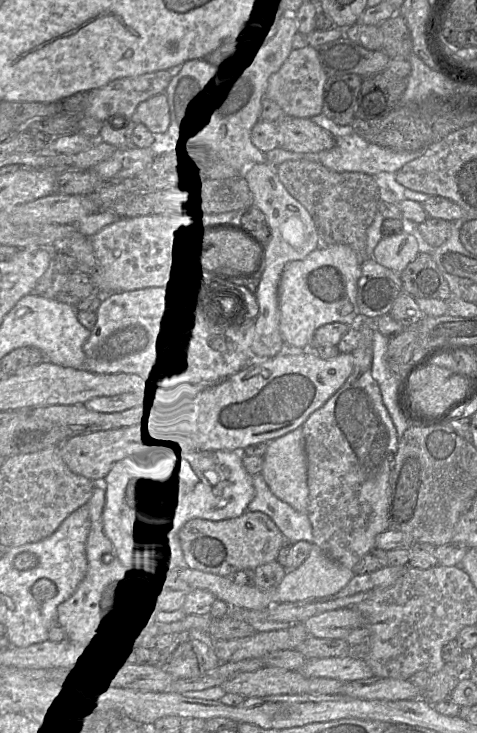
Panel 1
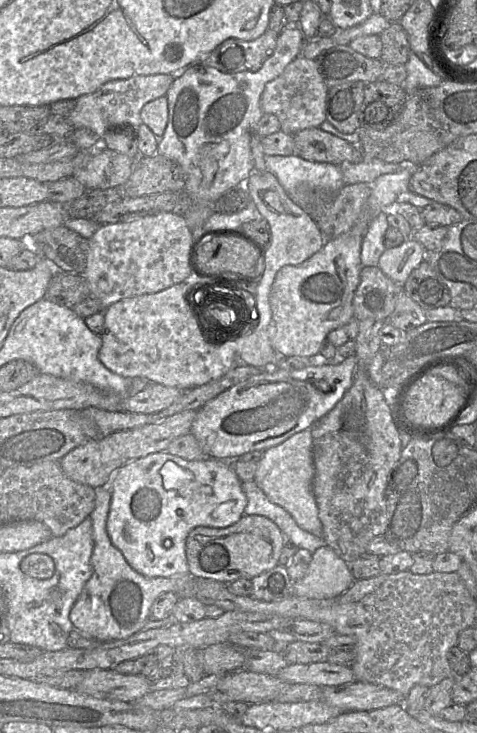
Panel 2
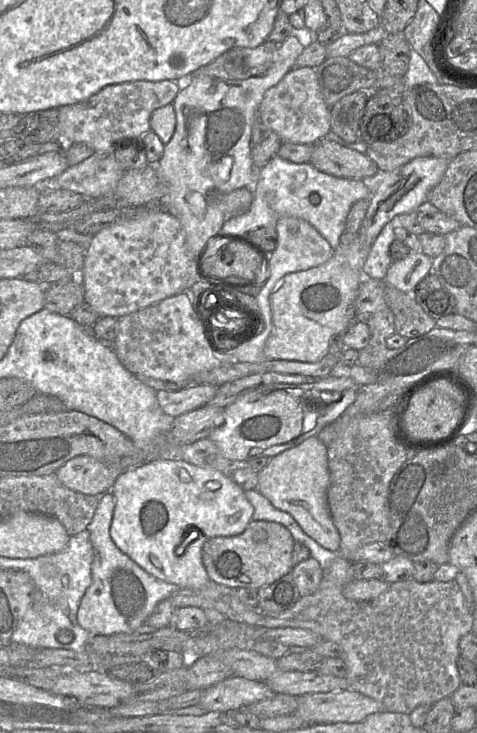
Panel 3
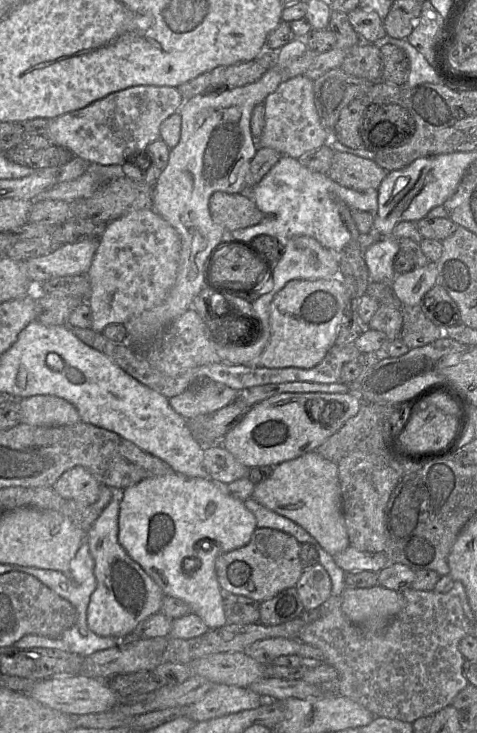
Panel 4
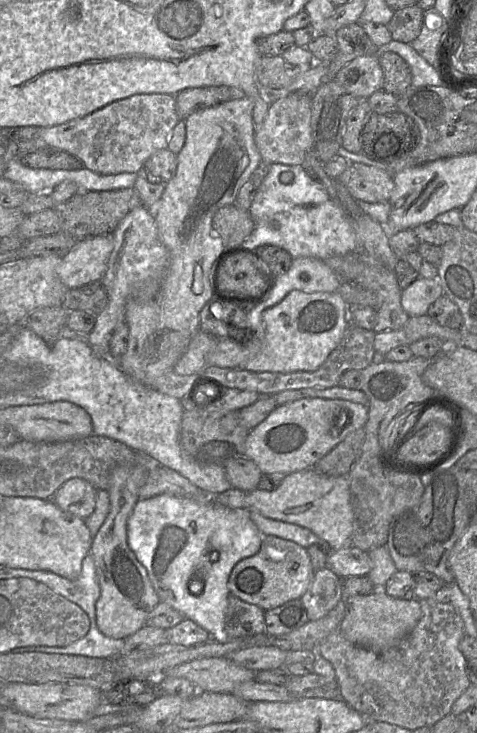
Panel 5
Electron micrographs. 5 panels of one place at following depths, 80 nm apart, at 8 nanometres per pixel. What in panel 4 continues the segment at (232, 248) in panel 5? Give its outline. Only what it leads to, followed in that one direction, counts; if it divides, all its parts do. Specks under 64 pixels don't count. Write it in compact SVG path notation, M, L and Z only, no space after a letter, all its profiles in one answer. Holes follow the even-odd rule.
M245 191L235 194L216 192L210 198L209 209L212 219L227 232L225 242L237 240L231 238L233 231L256 225L265 217Z

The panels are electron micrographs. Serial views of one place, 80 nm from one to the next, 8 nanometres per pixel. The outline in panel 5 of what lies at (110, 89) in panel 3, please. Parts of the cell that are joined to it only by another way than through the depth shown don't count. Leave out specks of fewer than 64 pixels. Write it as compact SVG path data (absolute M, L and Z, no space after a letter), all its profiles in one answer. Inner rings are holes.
M136 94L66 123L40 127L37 138L47 147L74 155L98 174L137 173L156 151L168 149L169 137L178 122L174 95Z

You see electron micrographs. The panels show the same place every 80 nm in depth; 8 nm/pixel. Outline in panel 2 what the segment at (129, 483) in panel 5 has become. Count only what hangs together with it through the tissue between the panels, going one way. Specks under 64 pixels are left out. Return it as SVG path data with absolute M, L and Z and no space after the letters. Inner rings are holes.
M111 483L105 484L105 488L96 489L95 507L91 514L93 527L93 552L91 556L92 575L84 586L79 598L71 609L70 620L75 630L83 637L90 637L100 642L127 639L142 630L150 619L151 608L154 601L165 592L174 592L179 596L196 595L197 582L195 579L211 580L197 577L191 573L177 574L171 577L148 578L135 571L126 561L123 554L111 542L107 532L107 518L110 510L112 492Z

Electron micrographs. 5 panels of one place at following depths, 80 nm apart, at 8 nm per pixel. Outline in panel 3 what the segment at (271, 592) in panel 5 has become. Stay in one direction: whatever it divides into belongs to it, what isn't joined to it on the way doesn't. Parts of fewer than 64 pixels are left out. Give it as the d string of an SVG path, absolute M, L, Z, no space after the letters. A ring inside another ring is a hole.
M252 520L239 535L213 537L205 540L202 561L211 582L232 589L258 590L284 575L294 567L293 549L296 541L284 526L270 521Z

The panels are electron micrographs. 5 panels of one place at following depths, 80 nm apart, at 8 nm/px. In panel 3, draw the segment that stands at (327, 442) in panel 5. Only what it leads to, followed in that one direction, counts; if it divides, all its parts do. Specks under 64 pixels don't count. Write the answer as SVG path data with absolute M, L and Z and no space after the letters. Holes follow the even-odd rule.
M332 375L299 386L279 384L257 388L240 395L234 402L225 407L224 423L211 433L209 439L216 444L222 455L234 464L245 463L252 457L271 458L299 445L310 437L318 436L324 427L337 420L354 403L357 393L358 386L351 378ZM314 389L335 391L332 394L332 401L327 402L327 399L322 398L320 393L311 391Z

